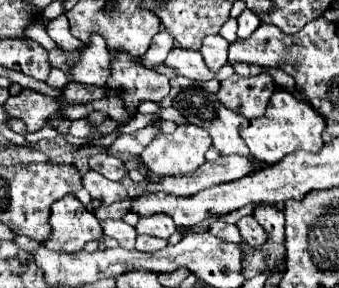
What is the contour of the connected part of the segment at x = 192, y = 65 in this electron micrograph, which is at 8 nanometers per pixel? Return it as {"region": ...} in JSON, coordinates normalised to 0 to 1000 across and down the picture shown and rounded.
{"region":[[[537,167],[501,174],[484,222],[507,236],[519,257],[566,271],[566,278],[625,278],[631,271],[631,257],[608,236],[596,208],[596,188],[572,174],[537,174]]]}

